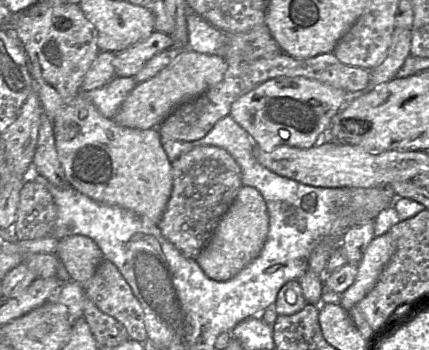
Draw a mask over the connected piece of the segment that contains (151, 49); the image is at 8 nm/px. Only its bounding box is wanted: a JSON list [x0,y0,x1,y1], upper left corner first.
[115,31,174,77]

